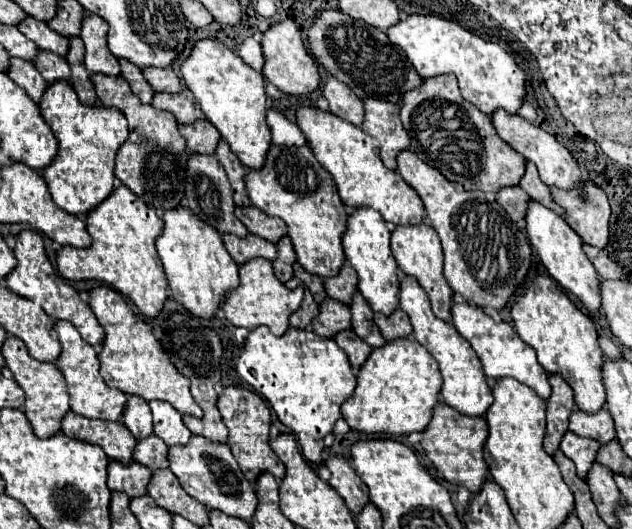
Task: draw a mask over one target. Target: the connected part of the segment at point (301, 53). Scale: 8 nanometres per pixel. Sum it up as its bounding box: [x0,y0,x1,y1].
[262,19,320,95]

